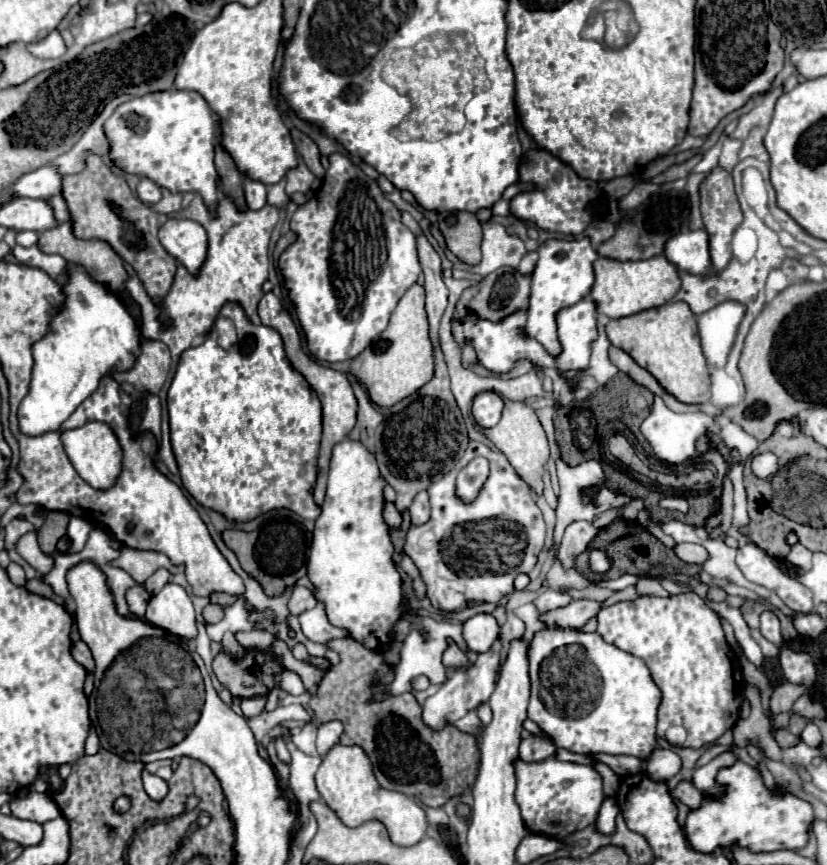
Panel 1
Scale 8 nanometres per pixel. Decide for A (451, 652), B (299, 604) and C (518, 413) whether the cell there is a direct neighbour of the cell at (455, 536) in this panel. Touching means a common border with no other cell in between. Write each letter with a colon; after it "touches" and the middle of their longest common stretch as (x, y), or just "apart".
A: apart
B: apart
C: touches (517, 473)

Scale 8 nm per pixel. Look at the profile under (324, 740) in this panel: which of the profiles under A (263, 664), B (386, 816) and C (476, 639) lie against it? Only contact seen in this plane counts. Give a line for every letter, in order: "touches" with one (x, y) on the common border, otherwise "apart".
A: apart
B: touches (329, 749)
C: apart

